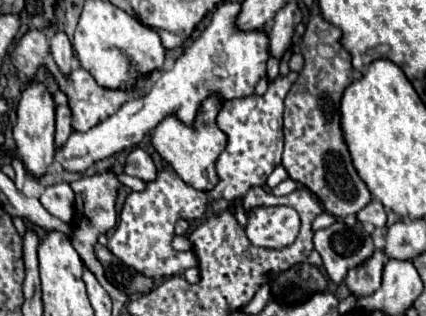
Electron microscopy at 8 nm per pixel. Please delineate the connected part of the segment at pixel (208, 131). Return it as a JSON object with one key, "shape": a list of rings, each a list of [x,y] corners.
{"shape":[[[208,98],[202,104],[202,114],[198,114],[198,122],[188,128],[178,118],[166,116],[154,130],[152,130],[152,144],[156,152],[174,168],[174,172],[192,188],[210,192],[218,184],[218,174],[216,174],[216,160],[220,152],[226,146],[226,136],[218,130],[216,126],[216,112],[220,108],[218,98]]]}

